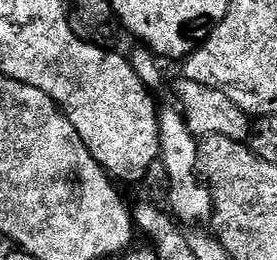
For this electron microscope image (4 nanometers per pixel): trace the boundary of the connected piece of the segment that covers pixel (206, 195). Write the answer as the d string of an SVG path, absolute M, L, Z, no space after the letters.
M177 108L163 109L158 115L160 132L160 160L168 172L168 210L179 223L206 224L213 219L214 201L210 187L206 185L198 165L199 139L188 128L182 118L182 111Z

